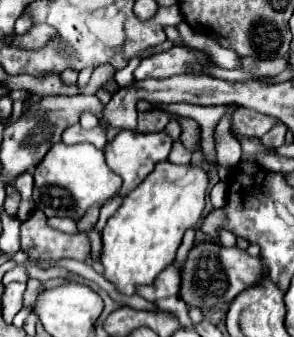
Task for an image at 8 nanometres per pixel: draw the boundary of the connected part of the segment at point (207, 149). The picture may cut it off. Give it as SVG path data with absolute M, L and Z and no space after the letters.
M153 103L157 109L171 112L183 117L190 117L198 122L201 127L201 151L205 157L214 160L215 145L214 131L220 119L229 108L228 105L199 106L190 103Z

